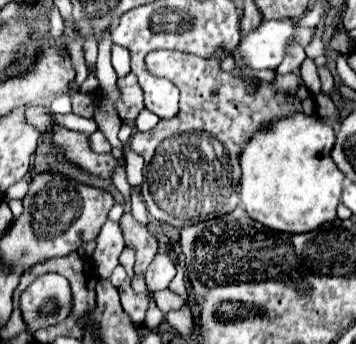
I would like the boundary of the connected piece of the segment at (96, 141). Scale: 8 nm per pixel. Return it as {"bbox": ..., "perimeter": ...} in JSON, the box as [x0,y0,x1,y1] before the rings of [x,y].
{"bbox":[88,130,110,154],"perimeter":[[[96,130],[94,134],[90,134],[90,136],[88,136],[88,142],[90,142],[92,150],[96,150],[98,154],[108,154],[108,152],[110,152],[110,144],[108,144],[108,140],[104,138],[102,130]]]}

